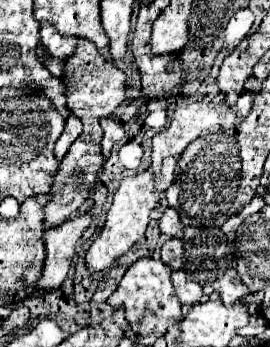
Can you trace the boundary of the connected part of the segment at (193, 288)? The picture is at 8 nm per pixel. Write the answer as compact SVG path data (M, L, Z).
M174 271L172 273L172 283L174 283L174 291L176 291L182 305L194 305L204 295L202 287L198 283L190 281L184 271Z

